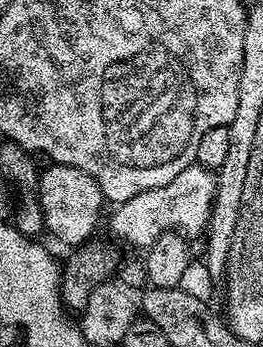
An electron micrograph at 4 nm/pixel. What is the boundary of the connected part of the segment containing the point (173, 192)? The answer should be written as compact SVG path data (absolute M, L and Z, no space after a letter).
M190 164L186 171L178 171L166 187L142 191L142 195L134 195L134 199L126 199L126 203L116 205L112 213L112 233L117 237L117 242L125 241L140 251L147 251L164 233L183 231L188 235L203 234L212 214L215 194L216 173L201 165Z

